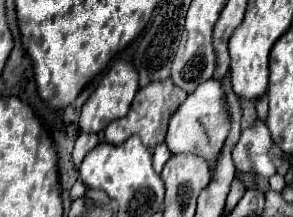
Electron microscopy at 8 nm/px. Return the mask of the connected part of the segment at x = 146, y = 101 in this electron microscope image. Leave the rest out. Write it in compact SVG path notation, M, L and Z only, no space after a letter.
M165 79L163 83L149 83L147 87L139 89L139 93L133 99L133 105L129 109L129 113L121 119L115 119L107 125L105 129L105 141L107 143L123 143L125 139L129 139L131 135L139 135L143 145L149 149L155 149L155 145L159 145L159 133L161 133L161 143L165 141L167 135L167 123L171 119L171 115L175 113L175 109L185 101L187 93L179 87L175 87L171 83L171 79Z

